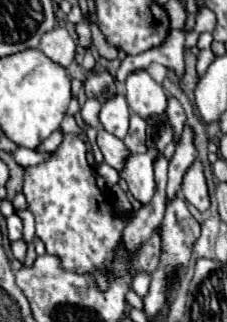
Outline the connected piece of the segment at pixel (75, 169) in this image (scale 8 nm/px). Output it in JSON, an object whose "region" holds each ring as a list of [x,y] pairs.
{"region":[[[65,134],[61,146],[55,154],[37,164],[25,168],[23,194],[27,198],[29,210],[35,216],[37,236],[43,240],[49,254],[61,260],[61,268],[77,274],[91,274],[99,286],[99,290],[109,288],[109,272],[107,266],[119,258],[131,264],[131,276],[139,272],[157,270],[157,262],[161,258],[161,236],[159,230],[147,238],[133,256],[123,250],[121,234],[129,224],[133,212],[119,212],[113,206],[111,194],[99,190],[95,186],[95,172],[85,160],[85,144],[75,134]]]}

